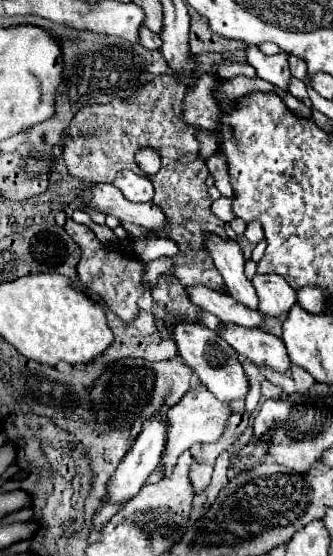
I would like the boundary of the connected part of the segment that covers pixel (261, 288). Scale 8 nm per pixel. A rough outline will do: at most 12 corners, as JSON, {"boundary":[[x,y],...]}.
{"boundary":[[257,273],[261,313],[287,313],[297,293],[277,273]]}

